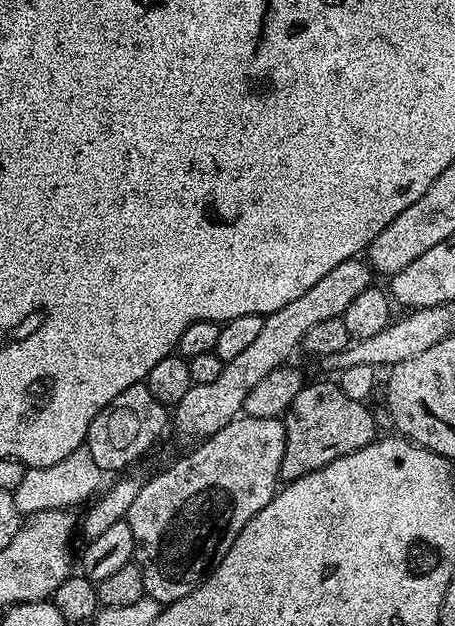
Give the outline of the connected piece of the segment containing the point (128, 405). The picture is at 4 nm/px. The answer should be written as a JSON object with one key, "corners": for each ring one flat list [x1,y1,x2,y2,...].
{"corners":[[144,383,132,385,127,387,127,391,115,395,115,399,111,399,111,403,107,403,107,407,103,407,95,419,91,419,84,448,91,451,91,459,99,463,101,470,106,474,116,474,136,466,133,464,160,439,161,432,165,425,167,429,170,421,166,406,161,405,155,395,151,395]]}

